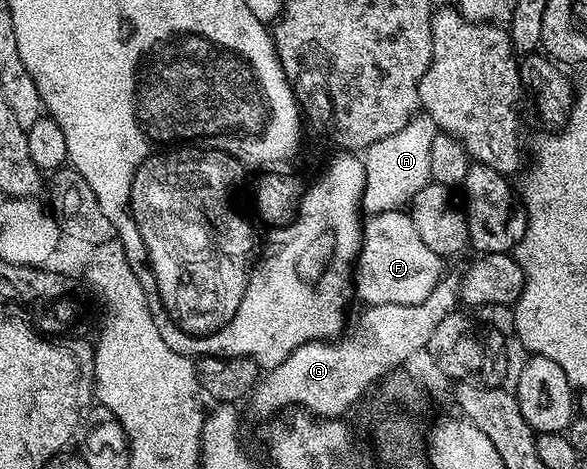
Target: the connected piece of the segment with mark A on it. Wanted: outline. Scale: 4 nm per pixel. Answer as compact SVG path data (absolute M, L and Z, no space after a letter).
M416 113L414 118L393 136L385 136L385 140L377 140L377 144L366 147L362 155L365 184L363 185L362 209L368 215L403 210L431 182L429 172L429 151L433 144L433 136L437 132L434 120L428 114Z

